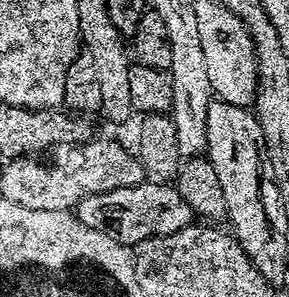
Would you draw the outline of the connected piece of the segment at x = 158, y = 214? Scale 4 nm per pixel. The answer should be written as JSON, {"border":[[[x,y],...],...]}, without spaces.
{"border":[[[146,179],[136,186],[90,194],[74,208],[82,225],[108,233],[122,244],[135,247],[151,235],[169,235],[193,224],[196,214],[173,184]]]}

